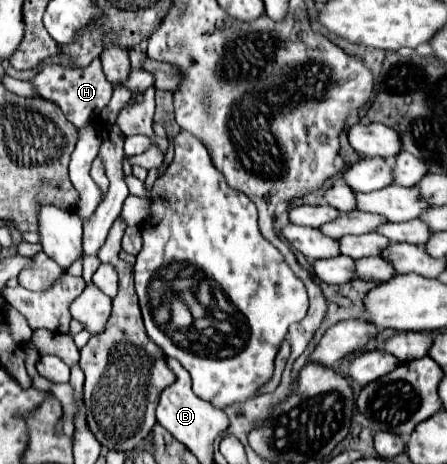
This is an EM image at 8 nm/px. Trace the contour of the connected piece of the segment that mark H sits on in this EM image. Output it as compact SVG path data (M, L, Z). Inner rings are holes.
M95 59L91 65L87 67L69 67L69 65L61 65L61 63L45 63L41 73L37 73L31 79L33 87L41 93L41 97L55 101L63 115L75 125L75 127L83 127L87 125L91 119L99 119L101 109L109 103L113 87L111 83L105 79L105 73L101 69L101 61Z

